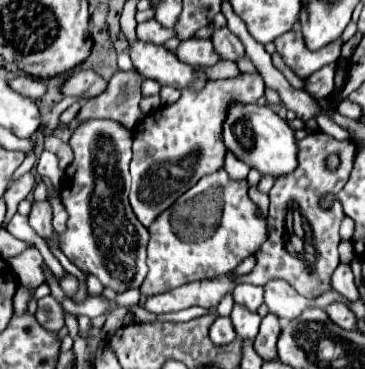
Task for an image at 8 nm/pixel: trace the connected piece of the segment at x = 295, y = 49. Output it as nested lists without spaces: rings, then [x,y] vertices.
[[[295,26],[293,30],[289,30],[287,34],[283,34],[281,38],[275,38],[275,48],[277,54],[281,54],[283,62],[299,76],[299,78],[307,78],[313,72],[317,72],[319,68],[323,68],[329,62],[337,62],[339,54],[341,54],[341,40],[331,42],[327,46],[323,46],[317,52],[311,52],[301,36],[299,26]]]

